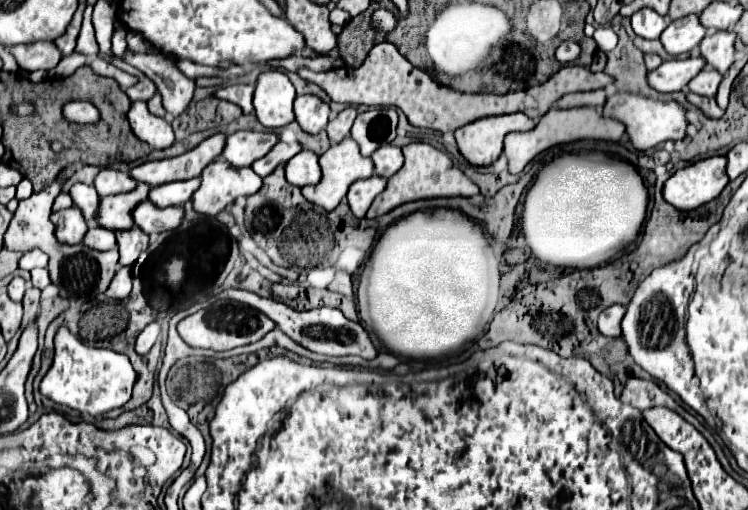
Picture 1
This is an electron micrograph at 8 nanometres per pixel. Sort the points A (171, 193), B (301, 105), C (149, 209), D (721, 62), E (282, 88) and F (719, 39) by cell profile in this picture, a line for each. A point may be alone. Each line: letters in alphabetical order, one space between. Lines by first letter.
A
B
C
D F
E

